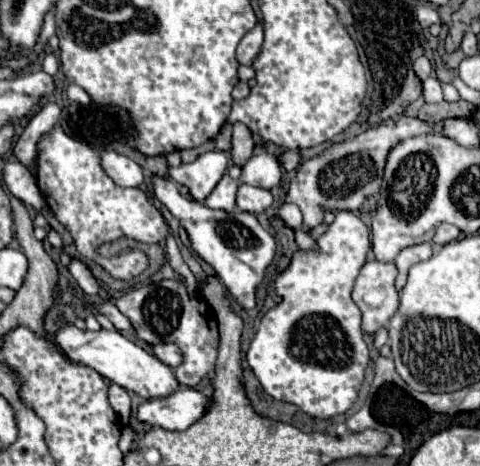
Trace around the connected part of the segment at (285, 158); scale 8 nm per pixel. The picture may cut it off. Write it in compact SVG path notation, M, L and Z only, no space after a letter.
M286 151L286 153L282 153L280 161L282 161L284 169L296 169L302 163L302 155L298 151Z

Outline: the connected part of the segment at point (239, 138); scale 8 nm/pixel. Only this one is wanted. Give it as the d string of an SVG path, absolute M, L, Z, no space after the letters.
M236 123L234 135L232 135L232 161L242 167L252 157L252 153L254 153L254 139L248 127L242 123Z

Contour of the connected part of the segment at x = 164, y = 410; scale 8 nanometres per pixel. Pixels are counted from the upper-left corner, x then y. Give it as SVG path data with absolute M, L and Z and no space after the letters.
M182 385L174 395L168 395L166 399L144 401L138 407L138 419L142 423L150 423L152 427L184 431L194 425L200 417L204 417L210 405L212 395Z

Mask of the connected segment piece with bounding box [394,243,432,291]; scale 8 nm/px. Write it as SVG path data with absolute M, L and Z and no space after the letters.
M420 243L420 245L414 245L414 247L406 247L398 253L398 257L394 259L394 265L398 269L398 279L396 279L396 291L402 291L402 287L406 285L406 277L408 277L408 271L414 263L420 263L420 261L426 261L432 257L432 247L430 243Z

